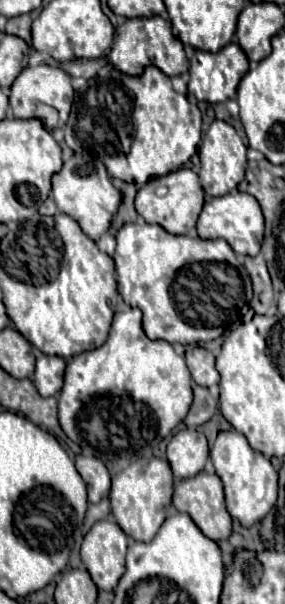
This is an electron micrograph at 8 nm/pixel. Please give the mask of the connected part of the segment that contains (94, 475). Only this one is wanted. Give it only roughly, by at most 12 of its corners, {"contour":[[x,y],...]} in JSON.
{"contour":[[77,456],[89,502],[109,494],[111,476],[99,458]]}

